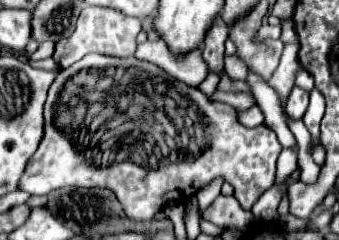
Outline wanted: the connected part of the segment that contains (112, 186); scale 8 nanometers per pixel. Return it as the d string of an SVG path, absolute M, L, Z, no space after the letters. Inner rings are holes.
M91 54L83 62L57 74L45 106L45 136L27 164L23 182L19 186L29 194L49 194L51 190L63 186L107 188L115 192L129 220L145 222L169 202L185 202L197 196L211 180L221 176L235 188L235 198L239 200L241 208L251 210L259 196L275 182L275 164L279 152L281 144L271 128L243 126L233 106L211 100L199 88L171 78L171 74L159 66L137 60L135 56L113 58Z

